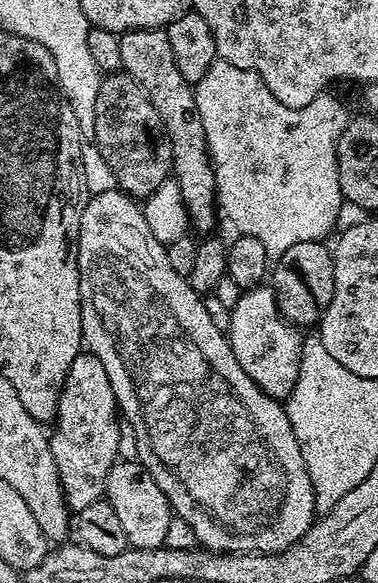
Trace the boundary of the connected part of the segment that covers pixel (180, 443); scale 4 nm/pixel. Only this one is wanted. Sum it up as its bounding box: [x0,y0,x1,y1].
[77,189,318,553]

